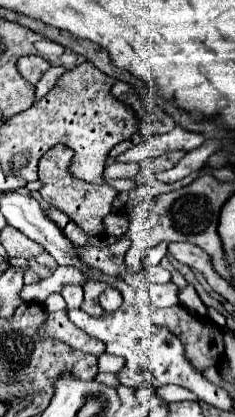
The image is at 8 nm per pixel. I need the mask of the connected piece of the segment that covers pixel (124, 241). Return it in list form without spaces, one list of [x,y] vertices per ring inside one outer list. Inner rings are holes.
[[[120,236],[110,246],[74,246],[74,254],[80,258],[80,262],[86,262],[88,268],[106,272],[106,274],[124,274],[124,254],[130,248],[128,236]]]

